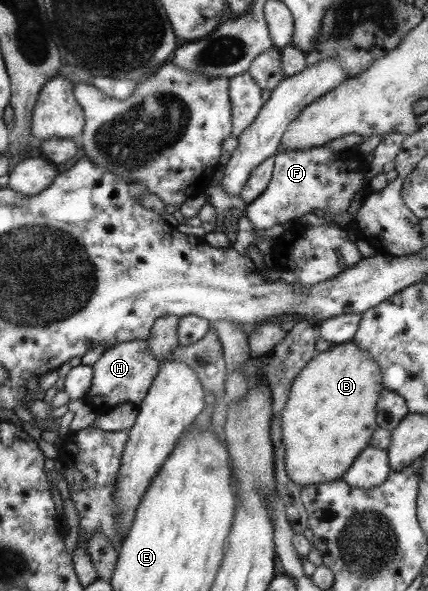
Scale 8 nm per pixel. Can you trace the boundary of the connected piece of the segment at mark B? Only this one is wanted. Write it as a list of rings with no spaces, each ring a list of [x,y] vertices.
[[[345,342],[322,351],[300,371],[292,381],[288,400],[282,413],[282,442],[287,447],[287,475],[293,483],[301,486],[313,483],[325,483],[343,479],[352,468],[356,458],[363,453],[372,441],[372,435],[379,429],[376,422],[379,413],[380,393],[384,390],[383,372],[380,364],[373,359],[369,351],[358,344]]]

